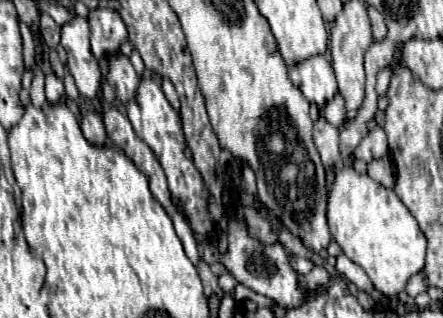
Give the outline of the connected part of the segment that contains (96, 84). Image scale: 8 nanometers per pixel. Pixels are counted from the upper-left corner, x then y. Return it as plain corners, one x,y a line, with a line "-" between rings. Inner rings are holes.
76,16
70,24
62,26
62,38
60,44
68,52
68,70
76,80
76,86
80,94
88,100
96,98
100,86
102,86
102,74
96,58
90,52
88,44
90,36
90,24
88,18

